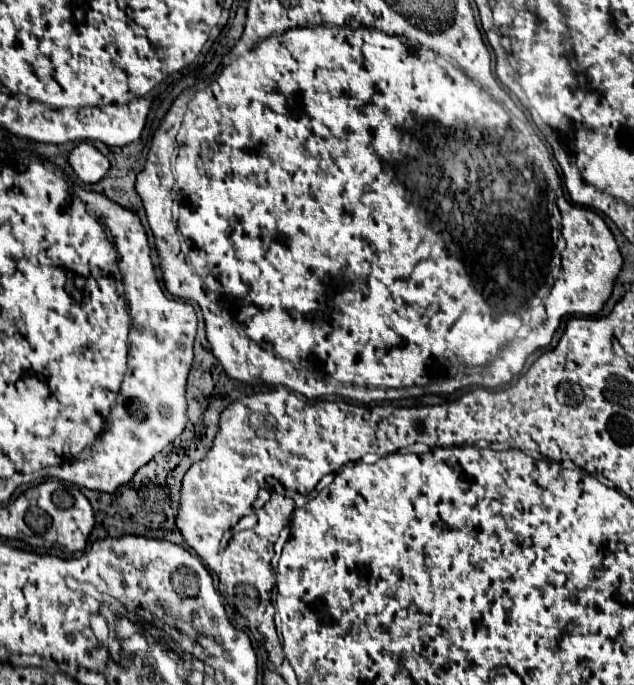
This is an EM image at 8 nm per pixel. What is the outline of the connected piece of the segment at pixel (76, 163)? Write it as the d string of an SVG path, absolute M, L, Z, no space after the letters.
M80 143L68 157L76 175L84 183L96 183L110 171L110 161L92 143Z

